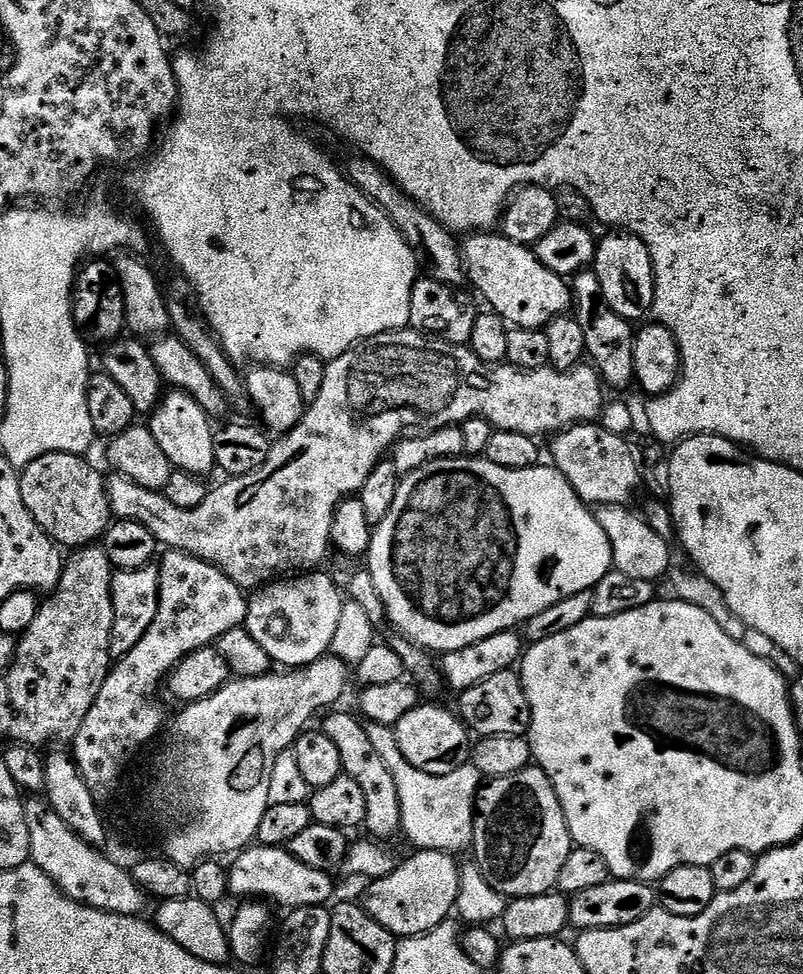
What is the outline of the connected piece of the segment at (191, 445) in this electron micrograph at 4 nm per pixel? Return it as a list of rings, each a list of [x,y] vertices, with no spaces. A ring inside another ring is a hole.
[[[169,391],[161,400],[155,412],[150,417],[150,427],[154,438],[158,438],[158,446],[162,446],[166,458],[170,458],[173,469],[189,472],[191,476],[207,477],[208,471],[216,468],[214,458],[213,417],[208,416],[194,398],[184,392]]]

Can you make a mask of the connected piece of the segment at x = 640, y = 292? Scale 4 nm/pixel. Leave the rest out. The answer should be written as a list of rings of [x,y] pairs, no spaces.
[[[612,230],[607,233],[609,236],[600,236],[596,246],[596,263],[594,271],[598,282],[602,286],[602,294],[614,310],[622,318],[639,322],[645,315],[646,317],[652,311],[654,302],[654,266],[652,265],[652,255],[642,242],[633,232],[623,230]]]

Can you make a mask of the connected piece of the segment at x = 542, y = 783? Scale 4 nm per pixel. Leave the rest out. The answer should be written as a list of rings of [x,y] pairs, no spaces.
[[[529,766],[518,770],[518,774],[506,774],[506,778],[488,780],[476,793],[476,821],[472,827],[472,848],[476,857],[474,863],[481,874],[505,898],[517,900],[527,896],[546,894],[556,888],[558,873],[566,858],[570,858],[574,847],[572,835],[566,826],[566,814],[558,794],[540,768]]]

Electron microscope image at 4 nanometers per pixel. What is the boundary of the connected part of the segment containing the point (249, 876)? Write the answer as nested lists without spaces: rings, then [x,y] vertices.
[[[249,846],[233,860],[236,861],[228,868],[228,890],[233,897],[259,898],[273,905],[281,904],[284,910],[291,910],[327,905],[327,900],[336,892],[336,884],[329,873],[314,870],[314,866],[306,866],[306,862],[298,862],[287,847]]]

